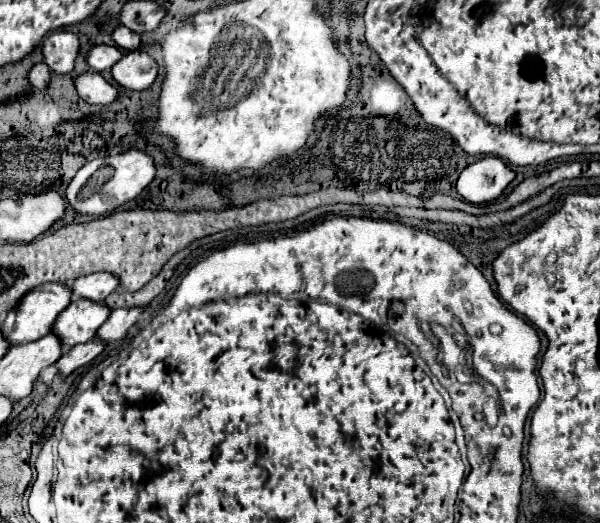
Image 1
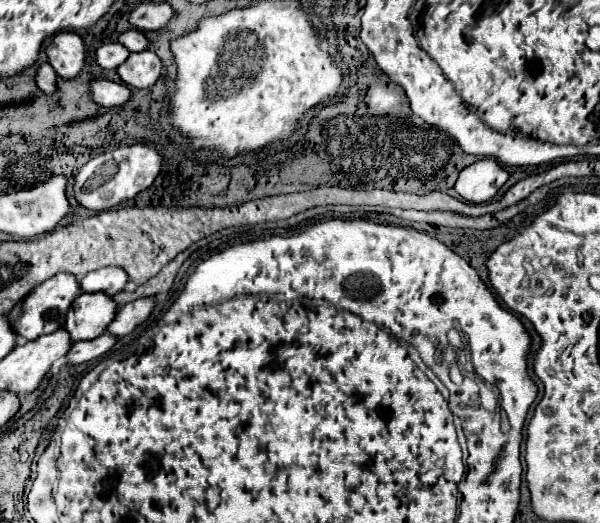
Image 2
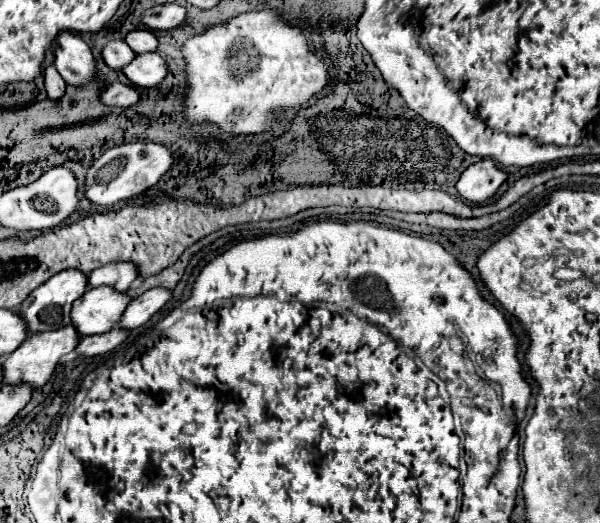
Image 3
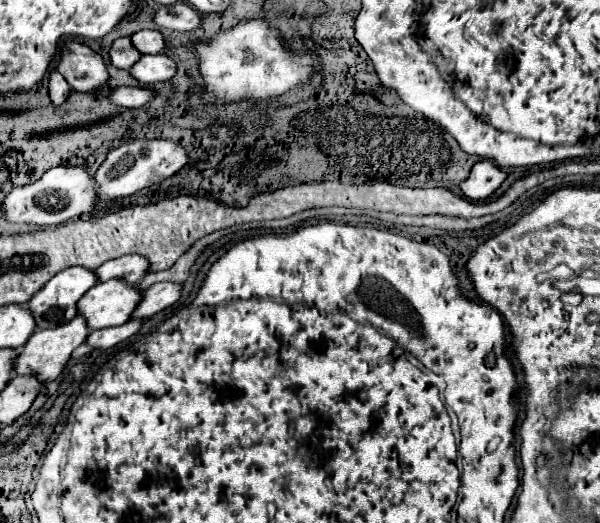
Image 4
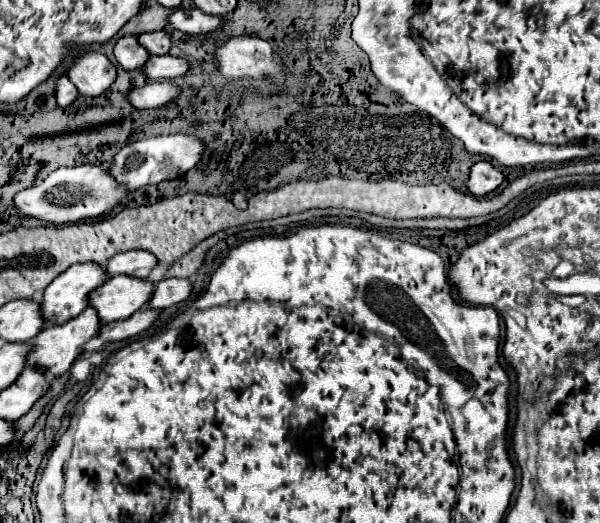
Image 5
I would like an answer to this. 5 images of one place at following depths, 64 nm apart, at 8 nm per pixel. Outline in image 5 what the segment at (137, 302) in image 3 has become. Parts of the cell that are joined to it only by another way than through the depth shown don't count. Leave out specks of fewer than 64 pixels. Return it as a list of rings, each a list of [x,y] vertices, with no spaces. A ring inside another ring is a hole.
[[[166,278],[156,284],[156,290],[148,302],[148,308],[168,308],[186,300],[192,294],[192,280],[190,278]]]

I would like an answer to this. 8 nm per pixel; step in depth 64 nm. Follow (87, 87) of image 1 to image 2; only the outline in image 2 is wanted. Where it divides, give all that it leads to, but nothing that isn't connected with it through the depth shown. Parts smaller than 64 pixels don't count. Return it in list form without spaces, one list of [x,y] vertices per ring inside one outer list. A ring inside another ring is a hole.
[[[94,80],[92,82],[92,98],[96,104],[112,108],[122,106],[132,98],[132,92],[126,84],[110,82],[110,80]]]

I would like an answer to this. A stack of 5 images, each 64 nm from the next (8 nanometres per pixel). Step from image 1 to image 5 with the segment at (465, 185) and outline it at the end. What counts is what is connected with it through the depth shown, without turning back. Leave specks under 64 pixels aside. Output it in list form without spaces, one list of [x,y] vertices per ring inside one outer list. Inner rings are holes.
[[[482,160],[482,162],[476,162],[470,170],[470,180],[468,180],[468,190],[474,194],[474,196],[486,196],[490,192],[494,192],[504,180],[504,174],[494,168],[488,160]]]

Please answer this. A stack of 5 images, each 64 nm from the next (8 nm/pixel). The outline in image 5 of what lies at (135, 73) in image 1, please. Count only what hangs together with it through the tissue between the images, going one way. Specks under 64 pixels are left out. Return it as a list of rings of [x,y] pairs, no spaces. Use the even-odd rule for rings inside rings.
[[[170,54],[166,56],[150,56],[148,62],[144,64],[144,74],[150,80],[174,80],[184,76],[190,70],[188,60],[184,58],[174,58]]]

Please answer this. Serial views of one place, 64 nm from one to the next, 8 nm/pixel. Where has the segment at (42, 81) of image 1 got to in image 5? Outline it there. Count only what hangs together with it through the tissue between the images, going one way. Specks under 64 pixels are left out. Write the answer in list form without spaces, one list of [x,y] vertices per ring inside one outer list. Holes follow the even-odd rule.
[[[68,76],[58,78],[58,86],[56,86],[56,100],[62,108],[68,108],[70,104],[74,104],[78,100],[80,92],[76,90],[76,86],[68,80]]]

